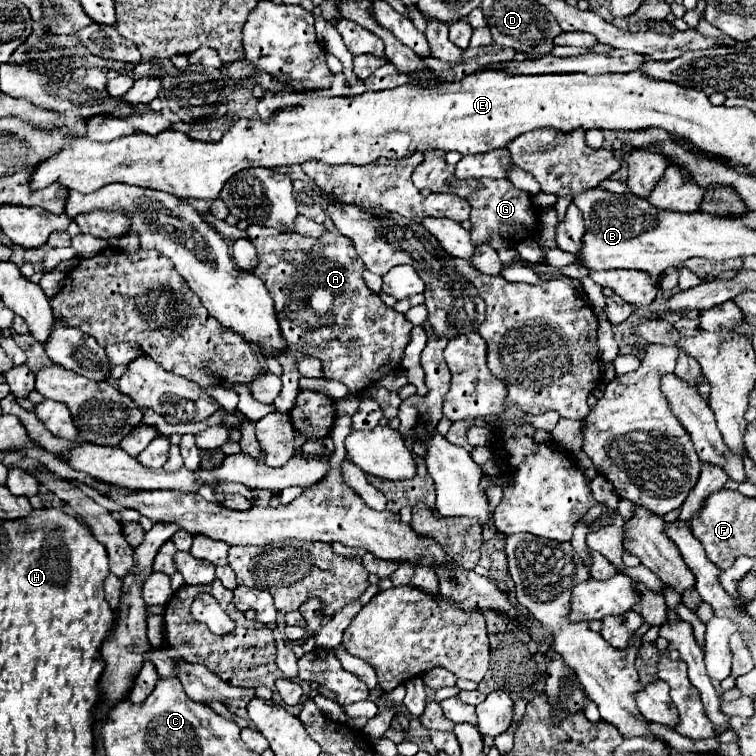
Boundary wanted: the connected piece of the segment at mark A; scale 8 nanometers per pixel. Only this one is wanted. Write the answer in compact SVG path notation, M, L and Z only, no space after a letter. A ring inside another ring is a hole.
M250 225L246 233L258 251L258 265L252 269L252 273L264 281L270 297L274 299L276 317L280 321L280 333L284 341L288 341L288 353L280 353L278 357L278 363L284 369L280 375L282 391L274 399L274 405L278 411L288 413L298 395L300 373L296 369L296 357L290 357L290 353L294 351L298 353L302 351L312 357L318 357L322 361L324 377L344 383L350 389L350 393L358 393L366 389L368 385L382 379L386 373L400 367L402 353L410 341L412 323L402 313L384 305L384 301L368 289L362 277L364 261L358 257L352 241L332 231L326 231L322 237L314 239L314 237L298 235L296 231L274 233L274 229L262 227L262 225ZM350 339L356 339L356 343L350 345L348 343Z

